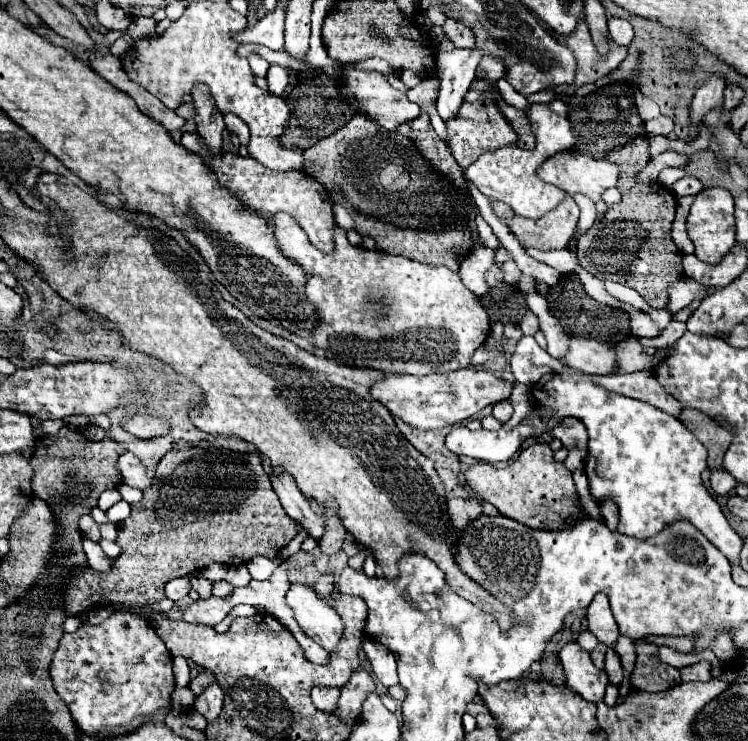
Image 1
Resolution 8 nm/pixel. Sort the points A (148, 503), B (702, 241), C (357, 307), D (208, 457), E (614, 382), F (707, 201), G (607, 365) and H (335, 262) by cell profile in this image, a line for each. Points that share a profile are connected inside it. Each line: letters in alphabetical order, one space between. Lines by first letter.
A D
B F
C H
E
G

